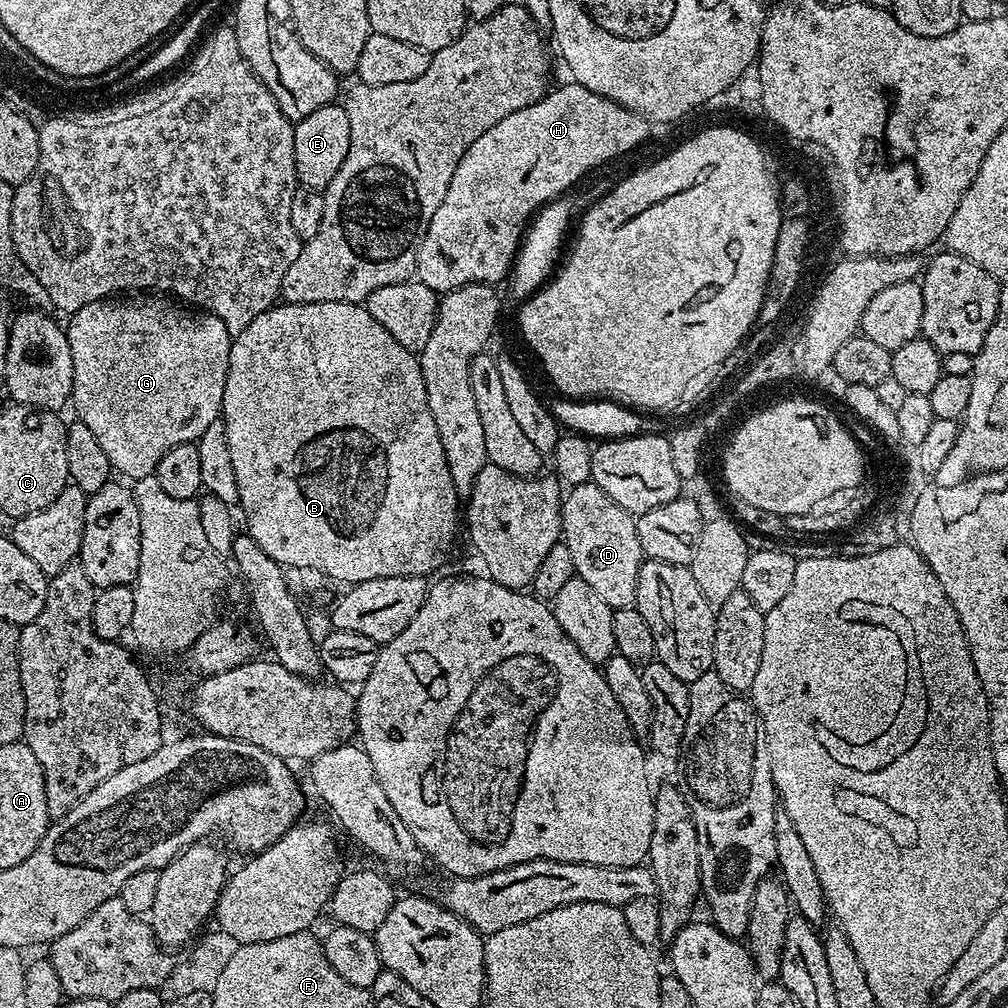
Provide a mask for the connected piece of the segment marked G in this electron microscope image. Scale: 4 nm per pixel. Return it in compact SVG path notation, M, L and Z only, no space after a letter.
M116 294L111 298L92 300L84 304L77 312L71 313L67 321L66 331L70 342L70 354L74 358L74 386L72 387L71 403L76 404L75 415L90 430L94 430L94 438L98 438L98 446L102 446L106 458L110 458L113 469L124 476L150 476L155 473L158 462L170 446L190 444L199 440L202 430L210 426L210 422L221 419L226 390L226 370L230 366L230 350L232 349L233 333L229 332L226 322L215 316L213 312L193 310L175 299L164 294Z

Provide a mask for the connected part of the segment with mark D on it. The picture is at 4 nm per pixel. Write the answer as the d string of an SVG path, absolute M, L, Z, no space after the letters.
M587 482L585 484L573 484L567 489L566 495L562 500L562 542L566 546L570 546L570 554L574 558L574 566L576 567L576 575L583 577L584 580L594 586L594 590L598 590L598 594L602 594L602 598L606 598L606 602L611 608L626 608L636 603L636 591L638 590L638 574L640 573L640 566L644 563L646 557L642 546L638 542L638 530L636 529L636 521L633 513L627 512L625 508L620 506L618 502L612 500L606 494L606 490L602 490L596 484Z

